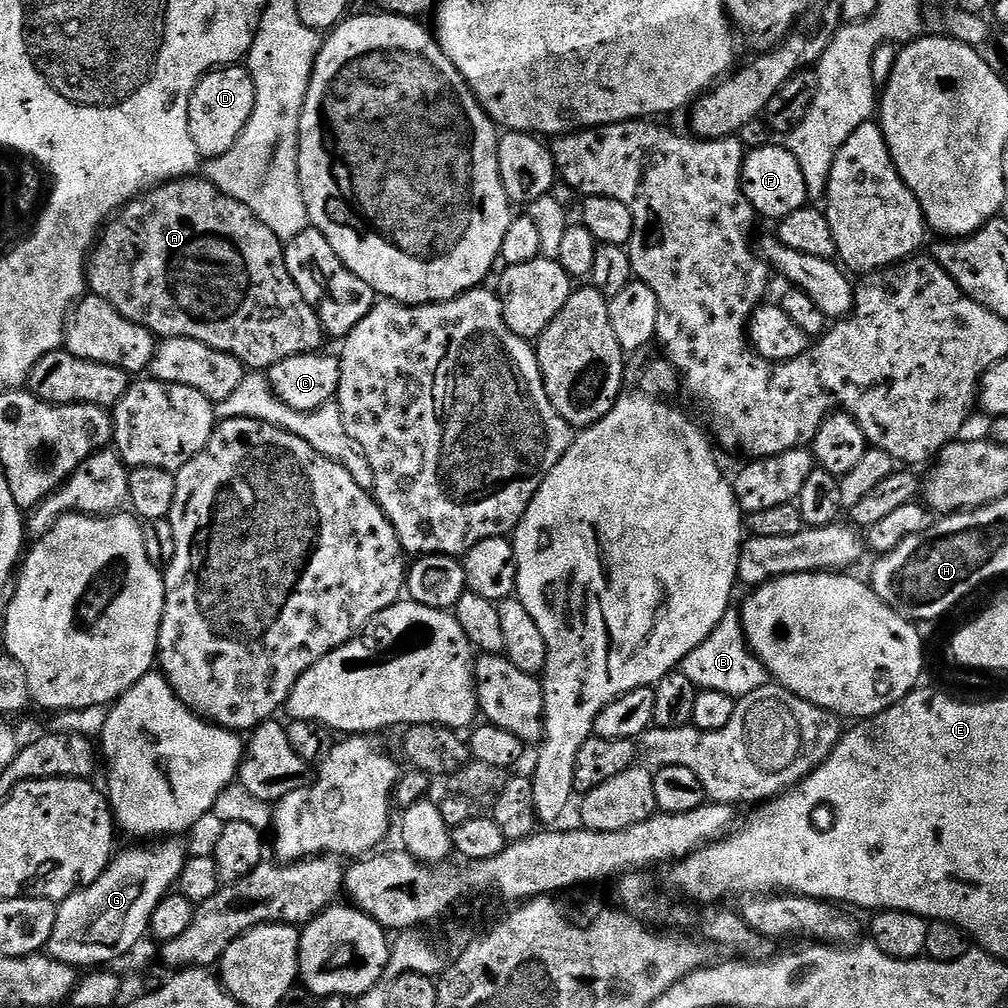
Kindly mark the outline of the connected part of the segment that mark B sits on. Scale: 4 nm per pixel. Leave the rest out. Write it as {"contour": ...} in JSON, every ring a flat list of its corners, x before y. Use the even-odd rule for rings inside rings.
{"contour":[[729,610,706,640,686,654,682,671,686,678,690,678,690,682,694,682,697,690,718,690,734,698,754,694,754,690,770,682,768,667,752,652,752,647,744,637,741,613,736,610]]}

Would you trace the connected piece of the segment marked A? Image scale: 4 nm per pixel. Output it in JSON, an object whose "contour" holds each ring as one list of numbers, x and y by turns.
{"contour":[[206,178,196,179,170,180,145,191,131,201,119,215,103,225,86,261,86,284,91,295,101,296,103,300,110,302,110,306,114,306,114,310,118,310,118,314,130,318,130,322,138,322,138,326,150,330,157,338,181,336,197,340,238,358,248,370,267,370,282,362,282,358,323,349,324,340,326,341,324,327,321,326,316,311,302,298,302,290,294,286,294,278,290,278,290,270,286,270,285,245,274,234,274,230,270,230,270,226,262,223,242,202,222,194,222,190,218,190]]}

